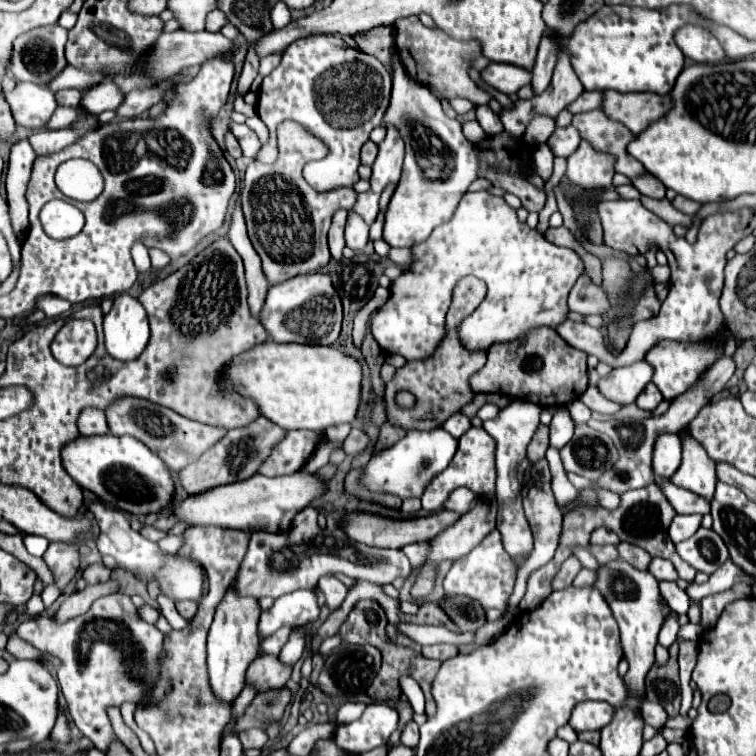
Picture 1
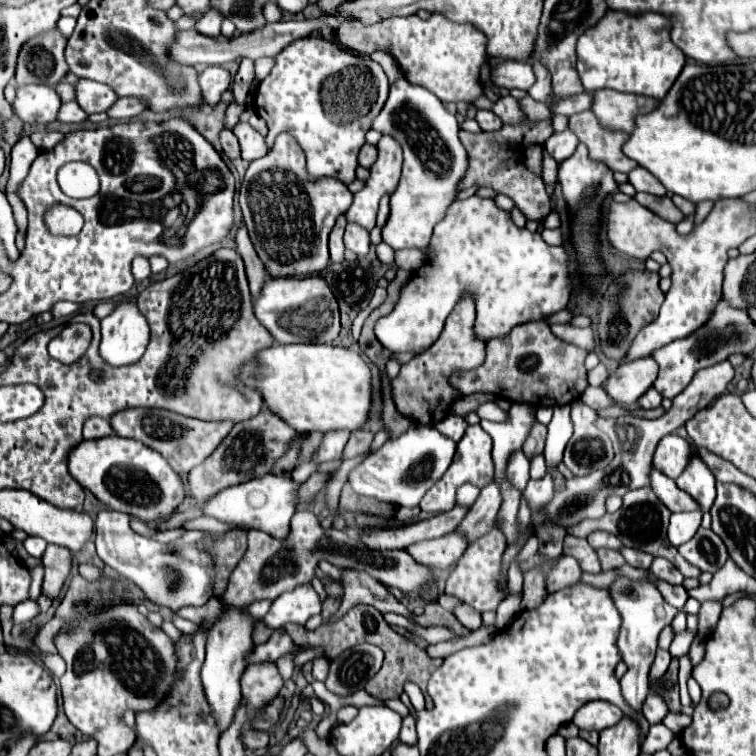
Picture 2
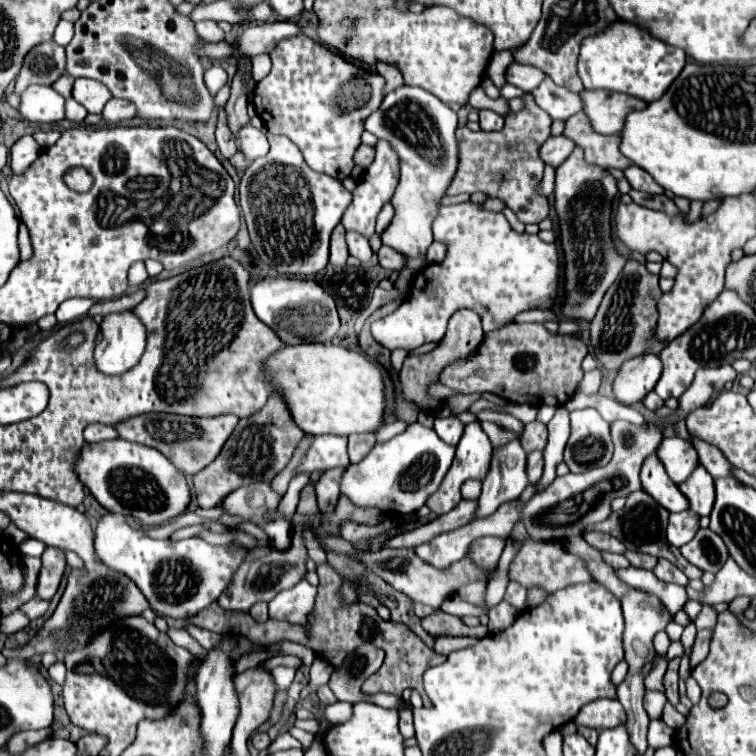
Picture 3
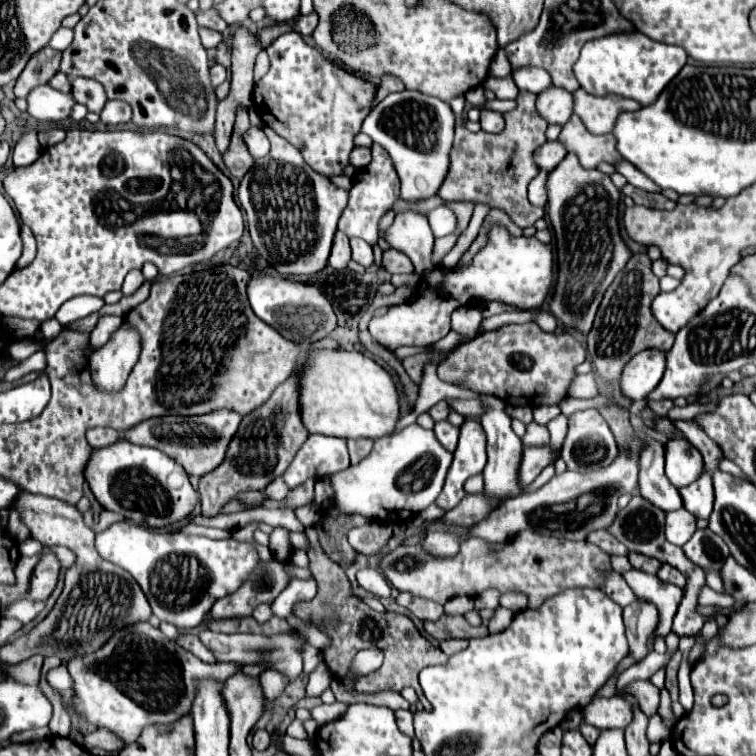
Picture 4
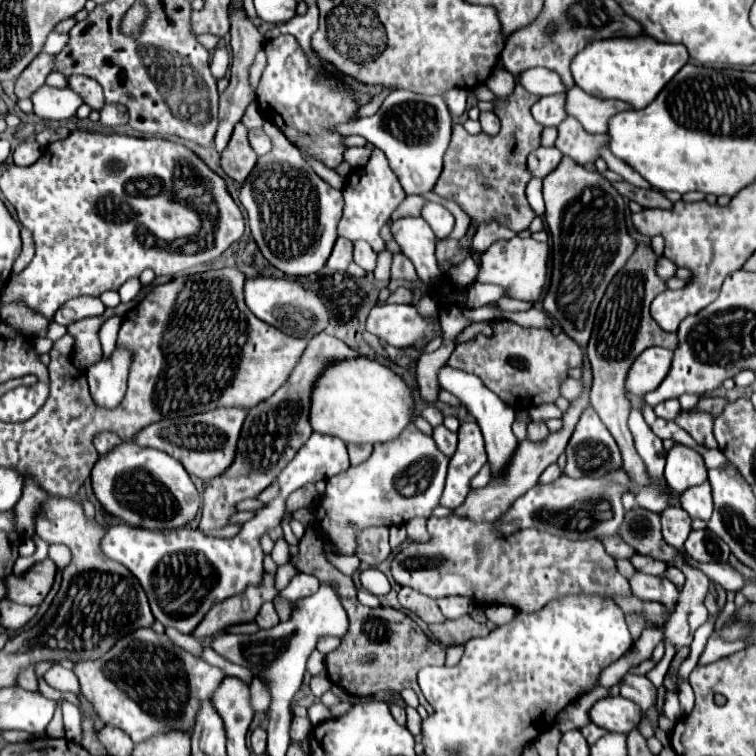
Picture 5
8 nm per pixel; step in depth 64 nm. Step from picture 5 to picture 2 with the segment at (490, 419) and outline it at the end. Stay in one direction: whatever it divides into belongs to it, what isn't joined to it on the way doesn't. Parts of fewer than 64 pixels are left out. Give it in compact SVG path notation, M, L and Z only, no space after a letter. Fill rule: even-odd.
M522 450L512 452L508 464L506 464L506 480L512 484L512 488L516 490L524 490L530 476L528 476L528 458ZM494 480L494 482L486 484L486 488L480 490L478 500L472 504L470 512L458 526L458 530L462 530L468 536L468 542L474 542L476 538L480 538L482 534L492 530L500 504L502 504L502 488Z

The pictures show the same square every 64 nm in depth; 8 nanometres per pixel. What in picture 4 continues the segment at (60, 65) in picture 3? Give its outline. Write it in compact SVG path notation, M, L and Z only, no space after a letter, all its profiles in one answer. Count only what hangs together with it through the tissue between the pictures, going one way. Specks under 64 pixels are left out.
M48 46L42 48L40 52L36 52L30 58L30 62L26 64L22 76L18 76L18 80L16 80L16 86L14 86L16 98L26 98L32 88L46 84L58 72L60 56L62 56L62 52L56 52Z

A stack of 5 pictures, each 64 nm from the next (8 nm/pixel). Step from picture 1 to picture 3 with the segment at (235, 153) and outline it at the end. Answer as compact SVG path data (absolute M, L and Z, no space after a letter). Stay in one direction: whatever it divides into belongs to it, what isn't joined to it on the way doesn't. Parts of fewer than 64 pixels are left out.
M220 106L220 112L218 112L218 126L216 126L216 142L218 142L218 148L222 152L224 158L230 158L234 152L236 152L236 140L226 124L226 108Z

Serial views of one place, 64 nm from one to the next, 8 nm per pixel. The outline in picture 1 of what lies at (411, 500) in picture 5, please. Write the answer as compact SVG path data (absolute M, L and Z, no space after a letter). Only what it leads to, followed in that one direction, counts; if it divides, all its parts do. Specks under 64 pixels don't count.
M434 428L434 430L410 430L402 440L396 444L380 450L370 458L370 462L362 468L362 474L358 482L368 488L370 492L382 492L392 494L402 500L406 498L420 498L426 486L434 476L438 476L452 460L456 452L458 440L448 436L446 430Z

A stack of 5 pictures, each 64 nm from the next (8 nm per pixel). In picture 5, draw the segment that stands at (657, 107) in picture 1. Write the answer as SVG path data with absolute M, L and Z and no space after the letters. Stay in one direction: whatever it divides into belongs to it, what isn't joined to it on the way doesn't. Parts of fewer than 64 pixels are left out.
M572 86L566 92L566 114L574 116L590 134L604 134L608 130L610 116L626 108L630 108L630 104L590 96L578 86Z

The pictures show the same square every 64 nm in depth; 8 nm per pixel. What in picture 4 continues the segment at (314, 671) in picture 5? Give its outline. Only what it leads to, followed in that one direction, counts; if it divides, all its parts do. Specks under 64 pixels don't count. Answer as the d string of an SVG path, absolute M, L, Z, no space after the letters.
M304 646L304 672L306 674L310 674L318 664L320 664L320 660L322 660L322 652L318 650L318 648L314 648L314 646Z

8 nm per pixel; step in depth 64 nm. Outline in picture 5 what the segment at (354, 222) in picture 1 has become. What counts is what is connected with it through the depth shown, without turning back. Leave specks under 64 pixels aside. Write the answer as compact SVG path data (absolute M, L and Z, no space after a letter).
M364 240L354 242L354 262L360 268L364 268L366 272L374 272L376 260L378 260L378 254L370 248L370 244L366 244Z

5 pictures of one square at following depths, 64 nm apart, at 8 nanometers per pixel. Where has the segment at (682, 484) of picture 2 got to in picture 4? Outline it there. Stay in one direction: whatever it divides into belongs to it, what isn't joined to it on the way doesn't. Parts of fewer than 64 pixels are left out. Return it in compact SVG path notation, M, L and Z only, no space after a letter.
M704 472L696 482L680 488L680 496L682 496L684 508L690 514L694 514L696 518L708 518L712 512L712 504L714 504L710 472Z

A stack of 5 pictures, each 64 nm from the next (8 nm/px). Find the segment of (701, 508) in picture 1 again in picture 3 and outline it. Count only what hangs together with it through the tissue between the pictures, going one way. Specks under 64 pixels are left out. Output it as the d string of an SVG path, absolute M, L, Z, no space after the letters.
M656 450L644 460L640 480L642 480L642 490L650 494L668 512L682 512L688 508L686 496L682 496L678 486L664 472L662 462L658 462Z

